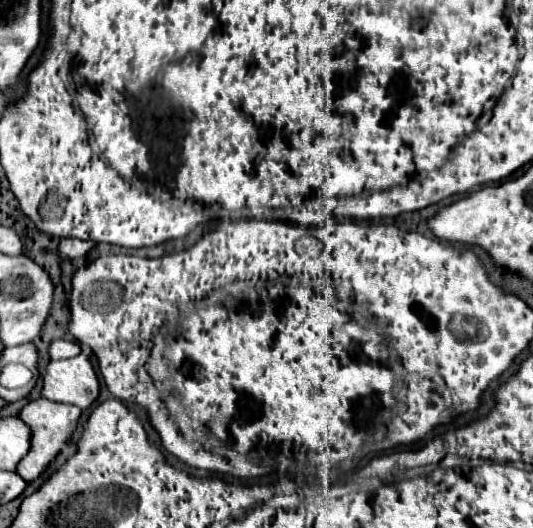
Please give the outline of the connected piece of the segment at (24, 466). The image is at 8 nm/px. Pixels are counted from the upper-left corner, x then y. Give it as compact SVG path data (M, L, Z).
M38 398L38 400L30 402L28 406L24 406L24 410L20 412L20 418L32 430L32 448L30 448L28 456L22 458L22 462L18 464L16 472L22 478L26 478L28 482L36 480L38 476L42 476L50 468L50 464L54 462L54 458L68 446L68 440L72 438L72 434L76 430L76 422L78 422L80 414L82 412L76 406L58 404L58 402L52 402L52 400L46 400L46 398Z

